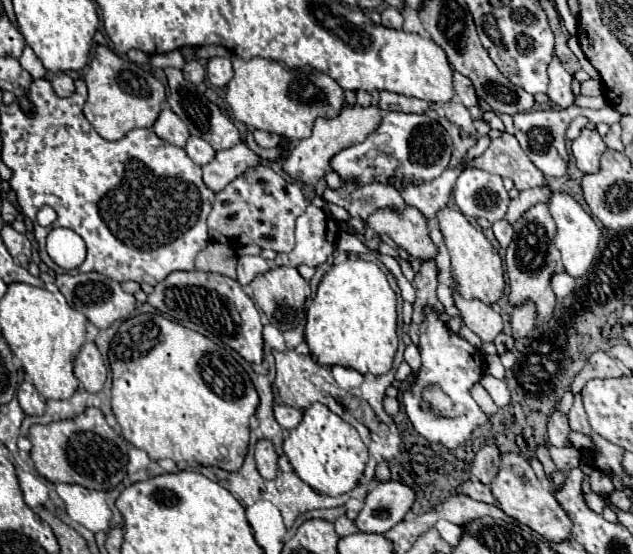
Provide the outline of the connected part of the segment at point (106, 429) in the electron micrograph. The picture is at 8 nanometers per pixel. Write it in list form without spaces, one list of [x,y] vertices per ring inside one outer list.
[[[90,407],[82,411],[74,419],[62,419],[54,421],[48,425],[32,425],[28,439],[32,443],[30,457],[34,461],[34,467],[40,475],[44,475],[52,483],[78,483],[88,489],[98,489],[98,491],[110,491],[118,483],[126,479],[126,463],[128,463],[128,443],[124,437],[120,437],[104,419],[102,411],[96,407]]]

